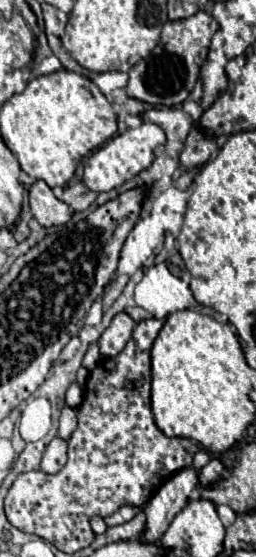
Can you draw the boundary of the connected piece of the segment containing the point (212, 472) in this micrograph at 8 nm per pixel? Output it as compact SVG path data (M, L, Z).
M212 458L212 460L200 470L200 482L202 482L204 486L216 482L216 480L220 478L222 470L224 470L224 464L222 464L218 458Z

